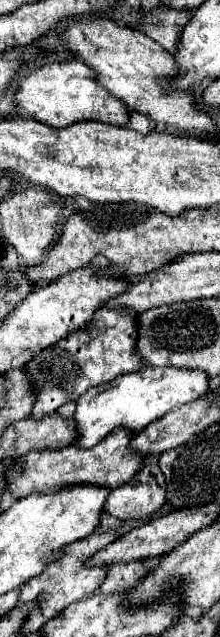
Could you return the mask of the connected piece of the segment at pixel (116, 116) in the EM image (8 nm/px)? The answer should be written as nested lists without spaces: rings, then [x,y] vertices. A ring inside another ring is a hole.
[[[70,60],[64,64],[44,64],[42,68],[32,70],[30,76],[26,76],[26,80],[16,90],[16,102],[18,106],[34,114],[36,120],[54,128],[84,122],[86,118],[94,122],[110,122],[114,126],[128,124],[128,106],[120,98],[114,98],[108,90],[102,90],[98,86],[94,70],[90,70],[82,60]]]

